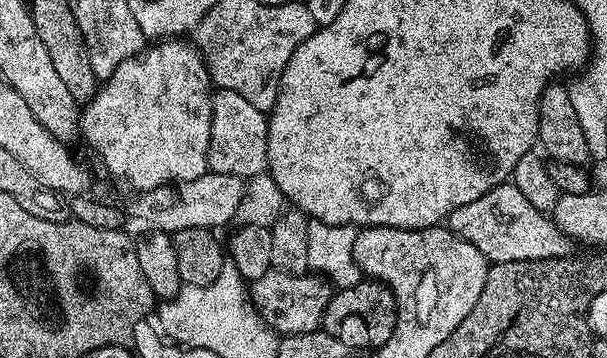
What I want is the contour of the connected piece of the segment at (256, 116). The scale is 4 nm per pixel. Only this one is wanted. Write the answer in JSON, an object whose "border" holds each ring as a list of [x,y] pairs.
{"border":[[[213,92],[214,112],[212,113],[212,133],[208,149],[208,168],[216,173],[228,173],[241,179],[250,180],[267,170],[268,161],[268,115],[256,109],[240,93]]]}

